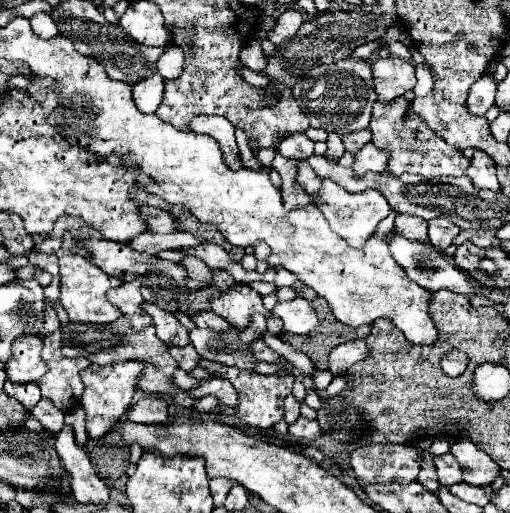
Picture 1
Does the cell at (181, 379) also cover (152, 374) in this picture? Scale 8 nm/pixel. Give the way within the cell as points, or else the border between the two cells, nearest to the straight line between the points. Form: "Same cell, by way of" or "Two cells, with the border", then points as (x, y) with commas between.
Two cells, with the border (178, 368), (175, 369), (175, 372), (171, 377), (171, 383), (175, 385), (175, 387), (177, 387), (178, 390)

